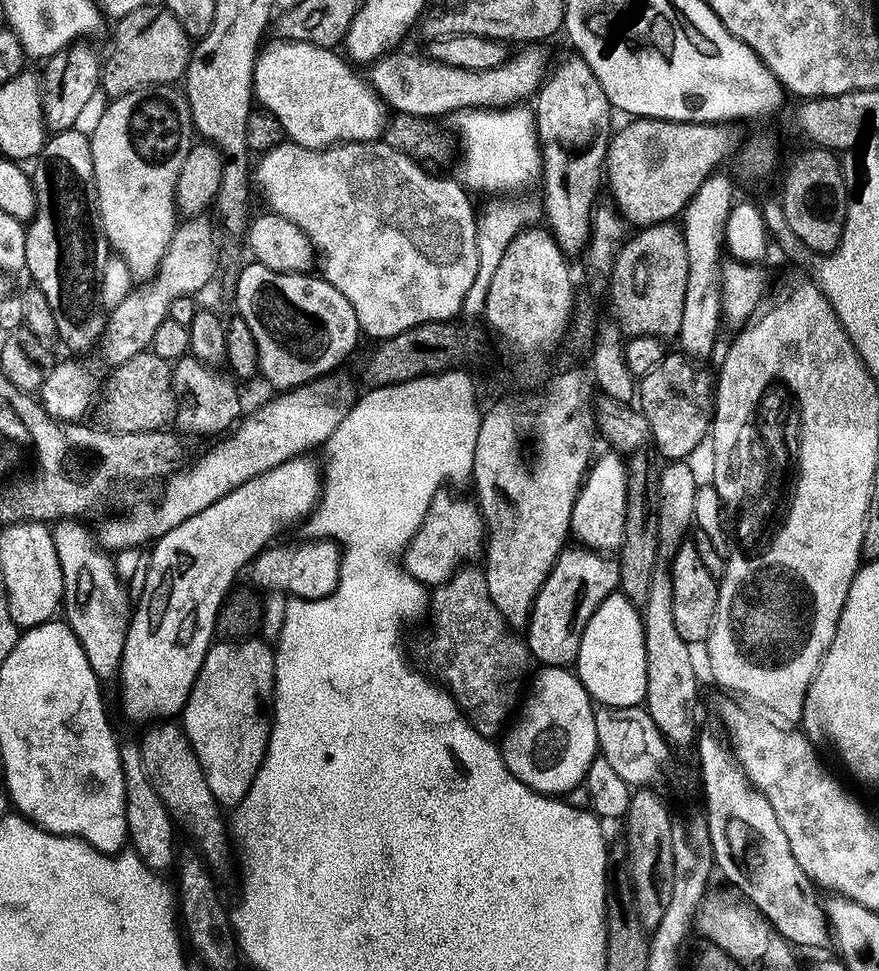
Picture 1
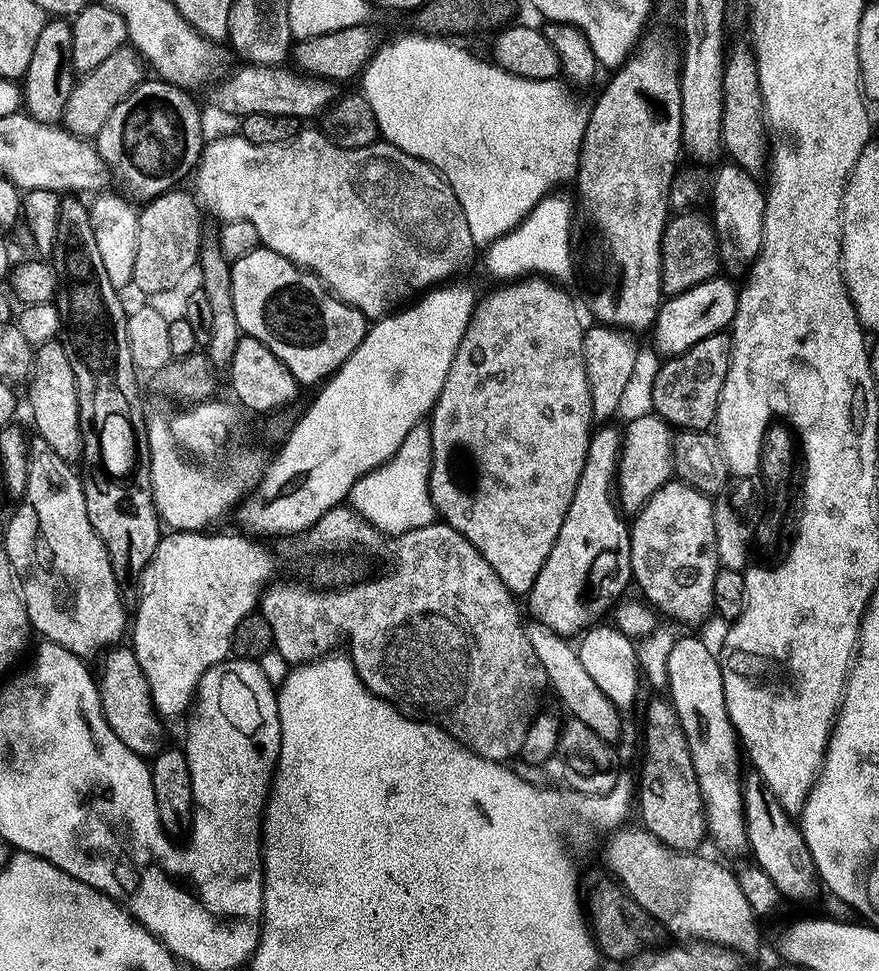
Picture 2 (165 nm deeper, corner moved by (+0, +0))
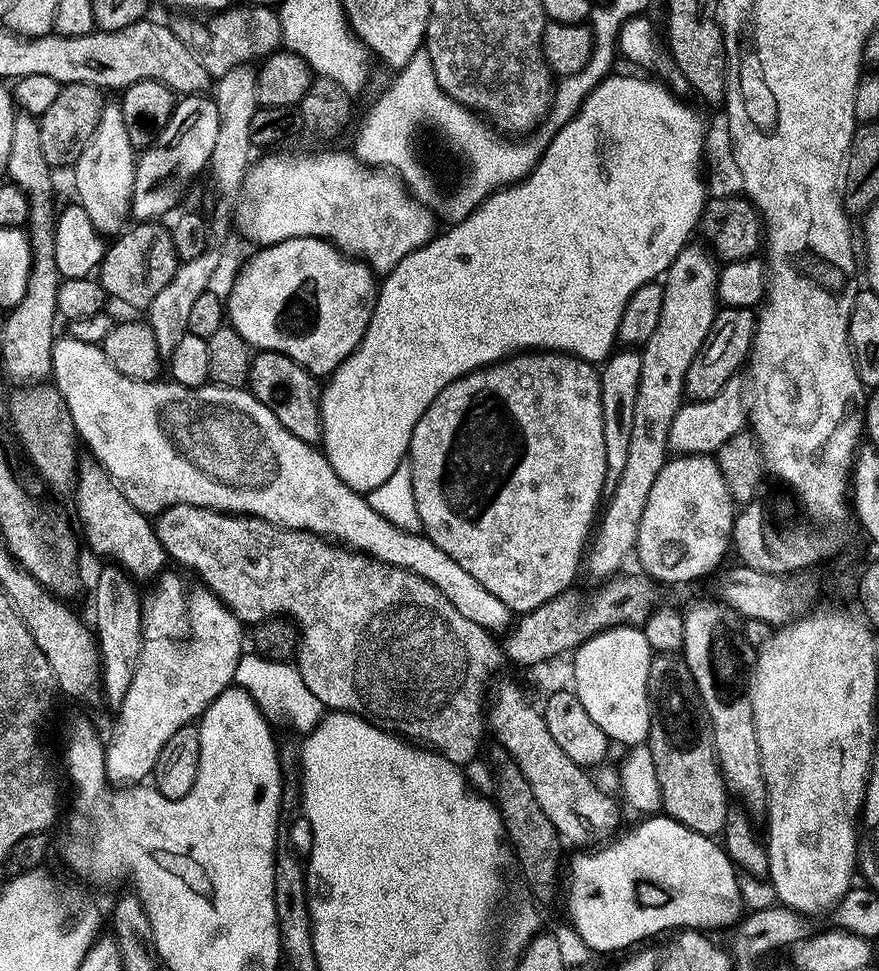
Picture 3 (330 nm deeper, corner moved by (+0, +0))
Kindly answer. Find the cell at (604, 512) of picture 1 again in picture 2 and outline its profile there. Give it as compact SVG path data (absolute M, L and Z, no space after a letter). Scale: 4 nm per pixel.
M658 415L636 416L628 425L623 425L622 439L620 441L620 461L616 463L616 488L618 489L618 504L625 513L635 514L646 501L663 484L673 479L674 469L672 466L672 438L673 429L668 421Z

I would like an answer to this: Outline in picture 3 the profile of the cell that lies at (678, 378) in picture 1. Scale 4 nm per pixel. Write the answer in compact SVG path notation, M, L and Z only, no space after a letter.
M721 307L712 323L712 333L698 350L694 362L690 362L690 370L686 370L684 390L689 401L709 400L723 390L726 382L730 382L740 367L745 367L752 351L752 339L756 337L756 316L751 308Z

